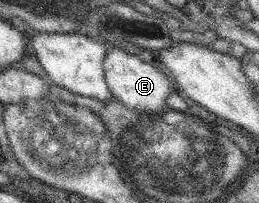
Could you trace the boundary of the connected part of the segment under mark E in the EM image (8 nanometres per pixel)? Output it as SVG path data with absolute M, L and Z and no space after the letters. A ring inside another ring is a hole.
M108 47L103 59L103 68L105 68L105 80L107 80L109 91L113 92L117 102L125 104L128 108L161 113L167 97L175 92L175 84L173 85L169 77L159 71L157 66L141 60L137 55L127 53L125 49Z

